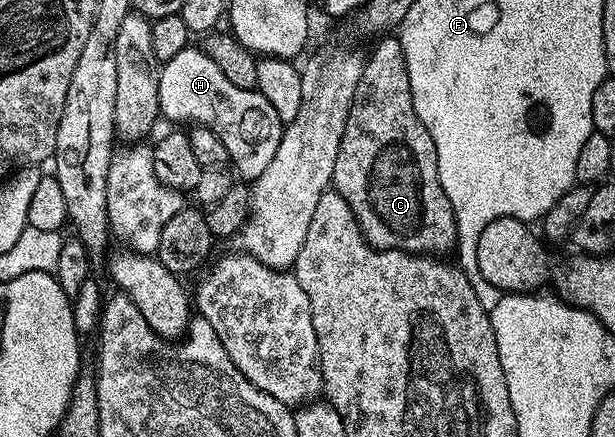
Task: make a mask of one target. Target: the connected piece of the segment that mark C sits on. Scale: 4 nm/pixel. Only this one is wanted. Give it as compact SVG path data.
M385 34L367 56L365 72L357 87L351 110L347 114L347 126L343 130L343 142L339 142L339 154L335 154L335 170L332 187L351 206L361 232L373 248L383 252L415 252L418 254L449 254L458 247L455 214L443 186L439 182L439 166L435 154L435 142L427 134L427 126L419 122L411 98L411 82L407 74L407 58L403 58L403 46L393 34Z

